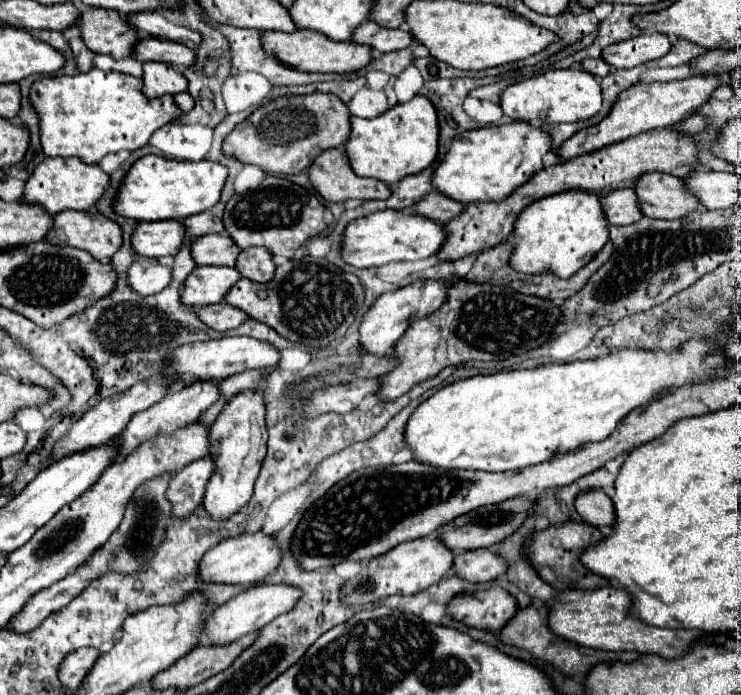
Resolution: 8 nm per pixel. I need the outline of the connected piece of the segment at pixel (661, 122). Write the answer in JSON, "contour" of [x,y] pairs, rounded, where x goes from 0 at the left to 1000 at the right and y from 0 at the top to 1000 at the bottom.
{"contour":[[[938,108],[938,111],[927,111],[919,117],[903,117],[903,119],[876,119],[876,122],[860,119],[849,128],[843,128],[841,134],[835,134],[833,145],[827,148],[825,160],[819,163],[819,168],[811,177],[773,191],[773,197],[768,197],[754,212],[752,226],[765,232],[765,229],[773,229],[773,226],[781,226],[789,220],[808,217],[816,209],[841,203],[846,197],[862,194],[868,188],[906,183],[906,180],[922,174],[943,151],[949,151],[957,142],[957,137],[965,131],[965,125],[970,125],[970,114],[965,108]]]}

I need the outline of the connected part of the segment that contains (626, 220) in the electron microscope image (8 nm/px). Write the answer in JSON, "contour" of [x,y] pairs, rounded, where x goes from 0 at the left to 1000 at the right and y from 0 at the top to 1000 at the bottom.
{"contour":[[[830,272],[827,278],[811,283],[811,295],[825,324],[852,324],[868,312],[854,272]]]}

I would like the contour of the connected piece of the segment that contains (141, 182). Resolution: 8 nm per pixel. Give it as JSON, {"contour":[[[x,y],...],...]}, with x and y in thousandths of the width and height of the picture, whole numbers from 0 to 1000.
{"contour":[[[198,223],[185,229],[169,249],[152,289],[152,304],[182,318],[247,318],[255,309],[285,301],[296,289],[304,258],[306,240],[287,232],[258,235]]]}

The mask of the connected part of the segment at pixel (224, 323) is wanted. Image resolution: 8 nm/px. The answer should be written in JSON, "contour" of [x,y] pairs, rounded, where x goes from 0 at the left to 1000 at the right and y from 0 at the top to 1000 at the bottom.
{"contour":[[[290,436],[290,439],[277,439],[277,442],[263,442],[263,453],[282,471],[296,479],[304,479],[309,473],[323,471],[331,462],[331,450],[323,450],[323,445],[309,442],[304,436]]]}

